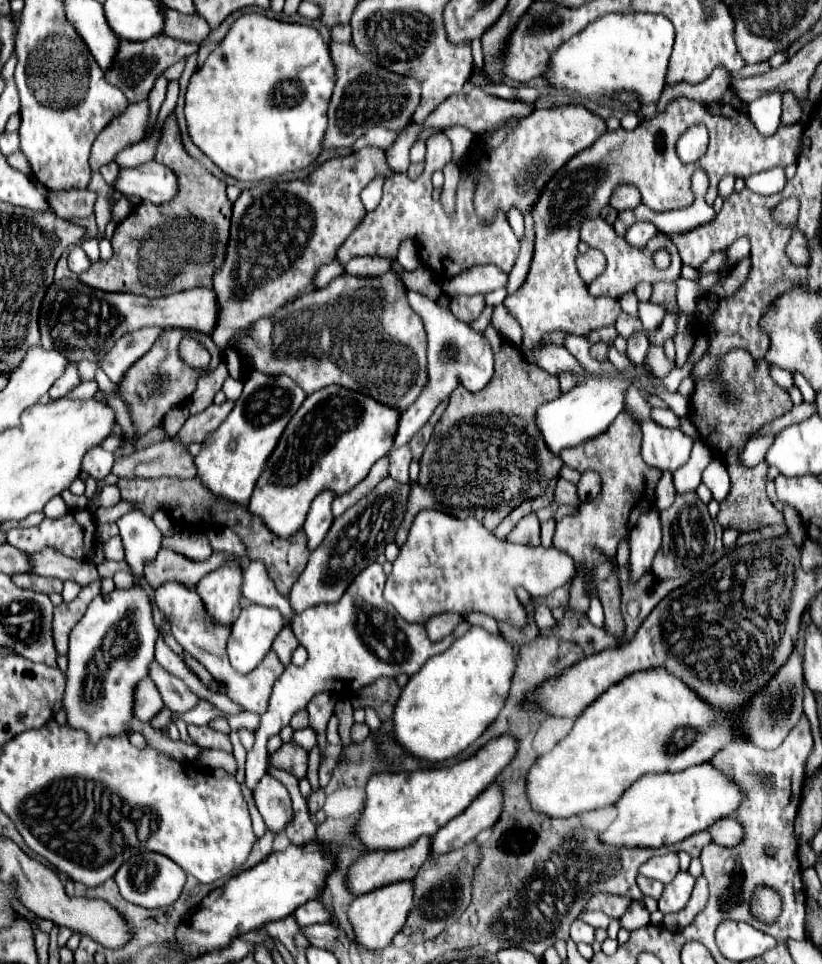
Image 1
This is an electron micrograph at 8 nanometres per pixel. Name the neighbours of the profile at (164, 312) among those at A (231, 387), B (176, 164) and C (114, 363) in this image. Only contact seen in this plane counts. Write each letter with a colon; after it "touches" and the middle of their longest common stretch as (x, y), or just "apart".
A: apart
B: touches (140, 294)
C: touches (123, 335)

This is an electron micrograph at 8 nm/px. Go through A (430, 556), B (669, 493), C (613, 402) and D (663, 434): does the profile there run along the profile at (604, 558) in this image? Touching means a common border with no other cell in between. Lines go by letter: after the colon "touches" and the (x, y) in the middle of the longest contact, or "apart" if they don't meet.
A: touches (567, 554)
B: touches (655, 489)
C: touches (591, 437)
D: touches (640, 451)

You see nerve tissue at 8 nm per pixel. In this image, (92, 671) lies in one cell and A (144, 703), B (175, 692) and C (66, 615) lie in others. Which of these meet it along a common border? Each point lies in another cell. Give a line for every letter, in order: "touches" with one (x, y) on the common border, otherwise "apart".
A: touches (132, 694)
B: touches (148, 666)
C: touches (78, 622)

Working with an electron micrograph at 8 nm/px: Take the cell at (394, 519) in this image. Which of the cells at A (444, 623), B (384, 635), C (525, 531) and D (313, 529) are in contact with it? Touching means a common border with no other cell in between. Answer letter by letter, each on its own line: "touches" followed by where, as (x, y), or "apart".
A: apart
B: touches (340, 596)
C: apart
D: touches (324, 536)

